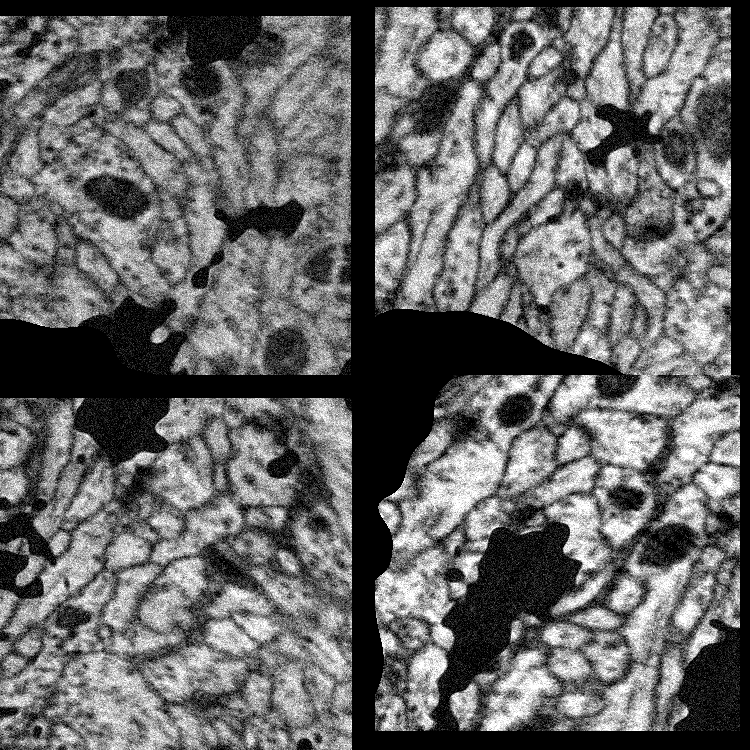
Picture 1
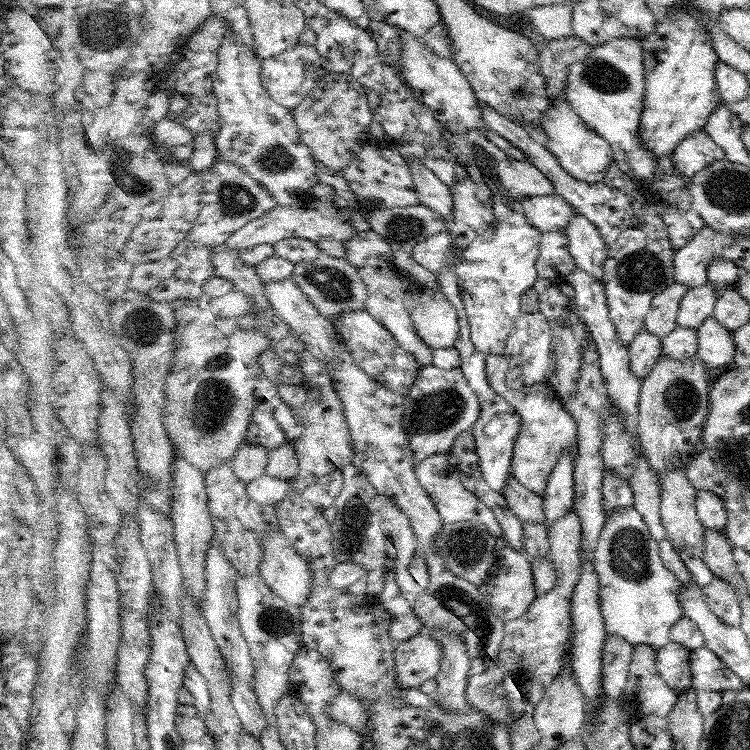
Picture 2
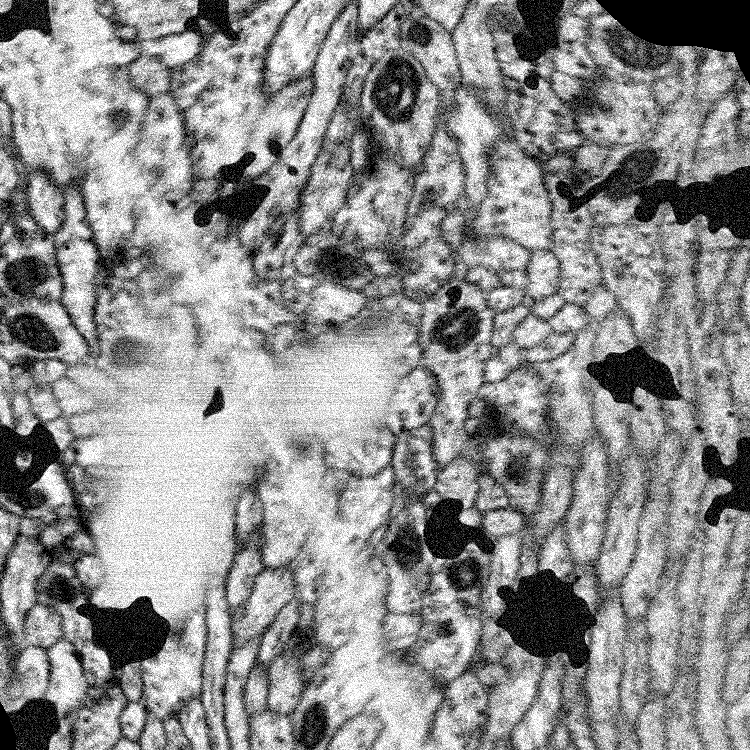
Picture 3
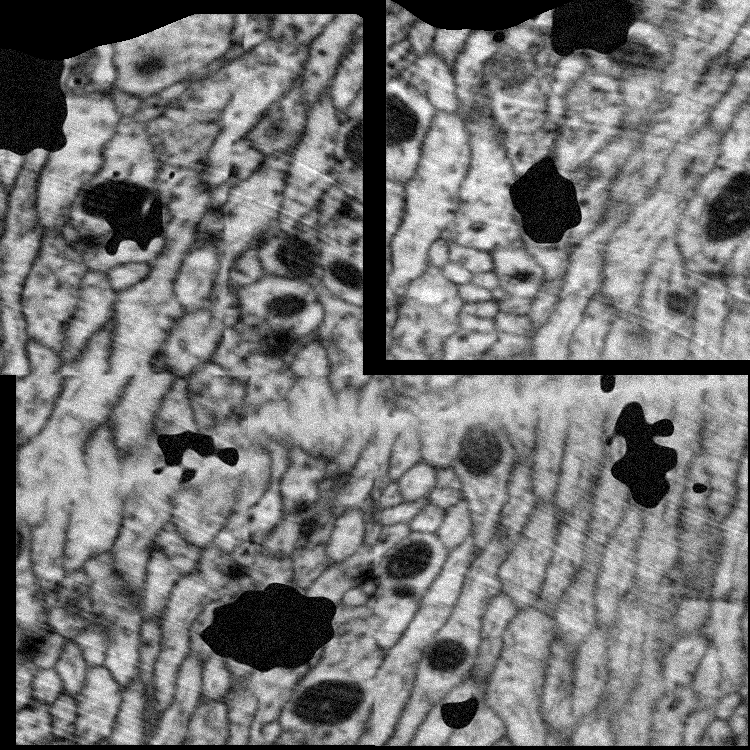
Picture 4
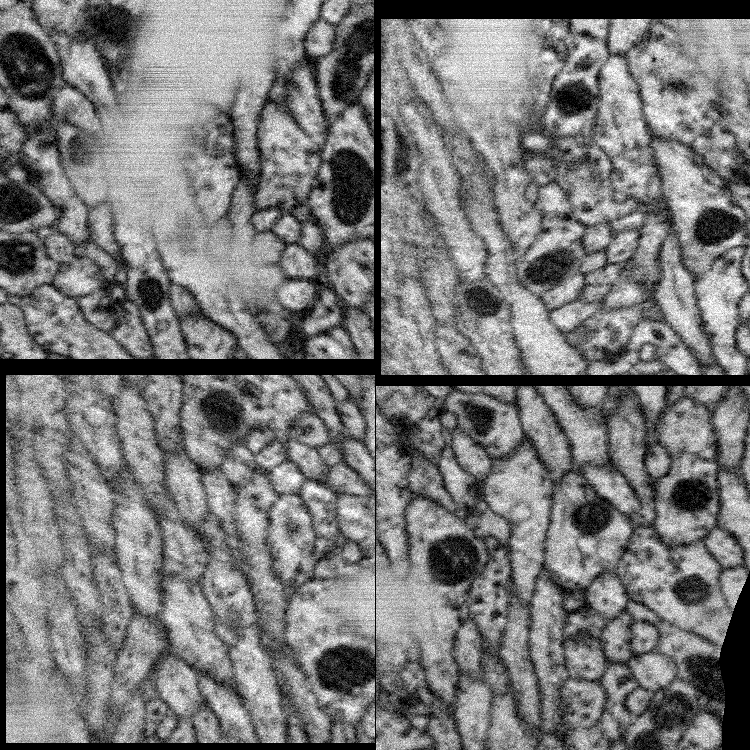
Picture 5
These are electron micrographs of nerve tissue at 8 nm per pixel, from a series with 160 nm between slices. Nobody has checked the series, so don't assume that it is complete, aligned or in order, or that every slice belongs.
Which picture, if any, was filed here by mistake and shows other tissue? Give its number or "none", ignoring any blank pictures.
none

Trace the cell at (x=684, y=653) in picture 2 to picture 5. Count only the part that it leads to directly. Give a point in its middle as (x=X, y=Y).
(x=606, y=594)

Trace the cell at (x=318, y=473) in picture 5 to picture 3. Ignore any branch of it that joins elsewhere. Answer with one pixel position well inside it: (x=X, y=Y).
(x=457, y=483)

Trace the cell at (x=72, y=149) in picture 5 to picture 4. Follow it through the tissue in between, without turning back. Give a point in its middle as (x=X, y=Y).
(x=194, y=280)

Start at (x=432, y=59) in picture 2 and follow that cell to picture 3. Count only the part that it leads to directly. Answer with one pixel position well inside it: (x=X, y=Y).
(x=284, y=113)

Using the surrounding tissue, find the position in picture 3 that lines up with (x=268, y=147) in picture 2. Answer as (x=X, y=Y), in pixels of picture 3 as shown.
(x=476, y=156)

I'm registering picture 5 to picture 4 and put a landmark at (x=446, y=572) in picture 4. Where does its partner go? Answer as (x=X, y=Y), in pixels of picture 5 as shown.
(x=250, y=546)

